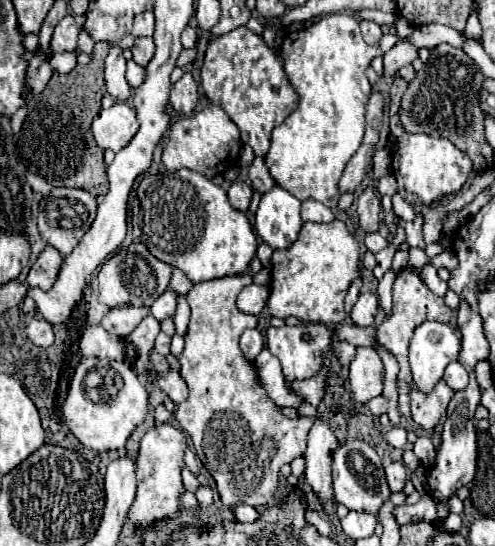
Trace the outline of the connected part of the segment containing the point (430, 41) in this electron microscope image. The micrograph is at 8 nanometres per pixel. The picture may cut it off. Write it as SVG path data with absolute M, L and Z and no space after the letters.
M433 23L433 25L425 25L425 27L417 27L413 29L413 33L407 37L411 43L415 43L417 47L427 47L427 49L433 49L437 47L439 43L449 43L453 47L463 47L465 41L469 41L471 37L465 35L465 31L457 31L457 29L451 29L451 27L445 27L445 25L439 25L439 23Z

